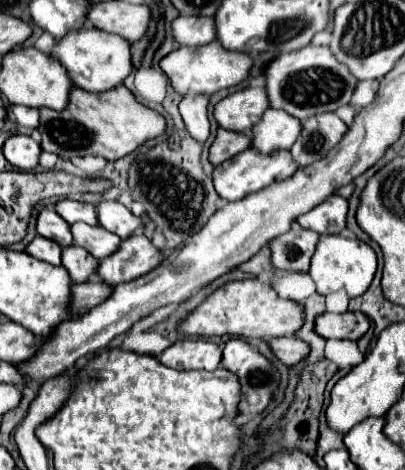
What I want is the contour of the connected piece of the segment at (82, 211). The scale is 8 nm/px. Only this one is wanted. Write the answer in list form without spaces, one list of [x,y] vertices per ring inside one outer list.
[[[62,199],[54,205],[54,211],[68,221],[70,225],[76,221],[84,221],[88,225],[98,225],[96,217],[96,207],[92,203],[82,203],[82,201],[72,201],[72,199]]]

